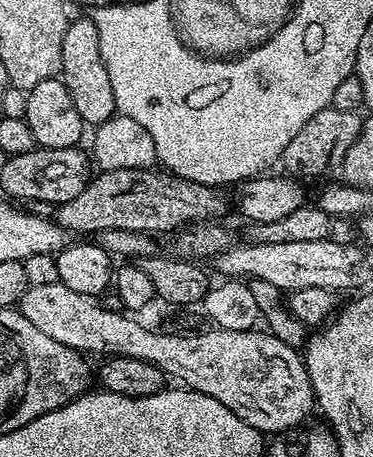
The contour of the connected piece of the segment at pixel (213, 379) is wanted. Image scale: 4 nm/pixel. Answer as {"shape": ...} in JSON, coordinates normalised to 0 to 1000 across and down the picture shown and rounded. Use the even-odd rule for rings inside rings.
{"shape":[[[166,617],[150,621],[107,621],[72,628],[67,641],[59,643],[59,652],[48,663],[51,685],[67,691],[70,700],[83,702],[99,720],[131,735],[139,744],[153,744],[161,753],[172,753],[174,759],[188,759],[196,766],[212,766],[223,775],[239,775],[239,770],[284,770],[290,779],[316,781],[362,781],[365,788],[394,790],[397,796],[418,799],[434,810],[445,823],[469,827],[469,838],[485,840],[496,851],[520,856],[523,862],[544,862],[547,867],[568,867],[568,875],[590,875],[590,884],[601,884],[601,893],[614,893],[633,910],[643,910],[643,919],[654,919],[654,928],[665,928],[676,937],[686,937],[705,954],[724,954],[724,950],[740,950],[735,954],[756,954],[769,945],[764,941],[796,943],[810,930],[807,923],[828,910],[831,904],[845,904],[847,882],[842,877],[842,851],[831,838],[831,825],[820,812],[820,796],[812,777],[802,772],[791,759],[761,753],[761,744],[751,744],[737,731],[727,731],[702,718],[684,718],[678,722],[601,722],[592,718],[560,718],[563,722],[542,722],[534,731],[442,731],[434,722],[399,722],[381,705],[367,705],[367,694],[351,691],[338,683],[292,683],[279,676],[265,659],[241,654],[231,648],[214,646],[209,639],[198,639]]]}

